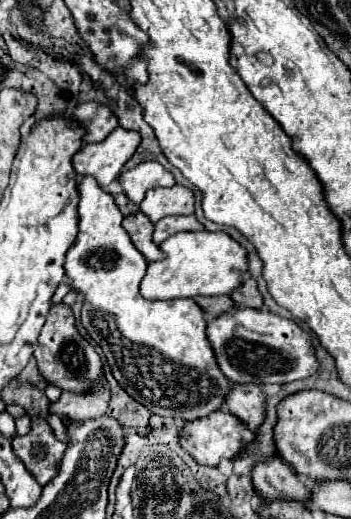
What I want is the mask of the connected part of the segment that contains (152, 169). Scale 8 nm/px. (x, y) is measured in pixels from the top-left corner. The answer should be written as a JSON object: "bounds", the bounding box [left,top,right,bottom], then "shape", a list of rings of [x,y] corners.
{"bounds":[119,162,175,202],"shape":[[[141,162],[129,172],[123,172],[119,176],[119,184],[123,186],[123,192],[131,202],[141,202],[145,198],[145,192],[157,186],[173,186],[175,178],[169,170],[165,170],[159,162]]]}

